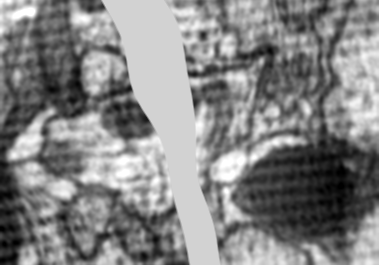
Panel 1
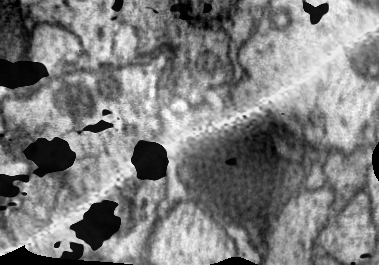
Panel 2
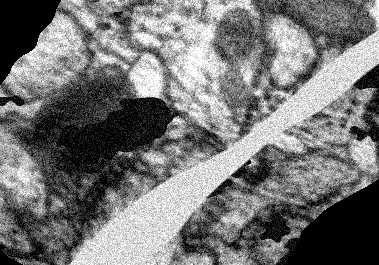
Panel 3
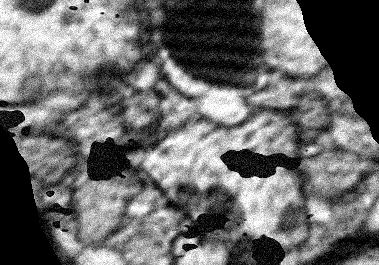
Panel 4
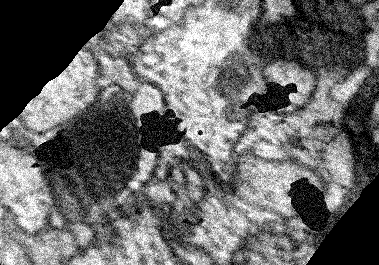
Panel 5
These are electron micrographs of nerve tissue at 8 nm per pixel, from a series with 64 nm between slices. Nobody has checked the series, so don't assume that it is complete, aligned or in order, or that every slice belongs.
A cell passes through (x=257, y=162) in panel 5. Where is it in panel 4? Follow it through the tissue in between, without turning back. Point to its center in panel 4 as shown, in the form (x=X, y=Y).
(x=100, y=204)

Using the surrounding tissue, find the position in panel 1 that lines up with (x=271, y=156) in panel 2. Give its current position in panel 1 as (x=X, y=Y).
(x=338, y=173)

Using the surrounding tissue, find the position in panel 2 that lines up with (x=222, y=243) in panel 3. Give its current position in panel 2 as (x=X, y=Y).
(x=233, y=41)

